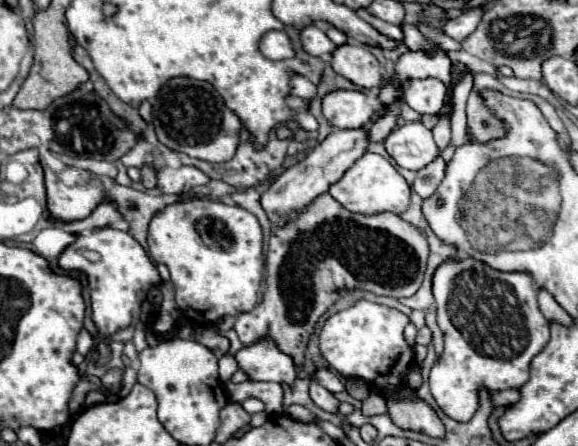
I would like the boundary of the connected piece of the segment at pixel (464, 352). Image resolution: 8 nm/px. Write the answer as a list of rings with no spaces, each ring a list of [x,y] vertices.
[[[468,255],[446,259],[432,277],[432,293],[436,301],[438,325],[444,331],[444,355],[430,371],[430,391],[438,407],[454,421],[466,423],[478,409],[478,389],[520,389],[530,375],[530,361],[550,339],[546,317],[538,309],[536,285],[532,275],[524,271],[496,271]]]

